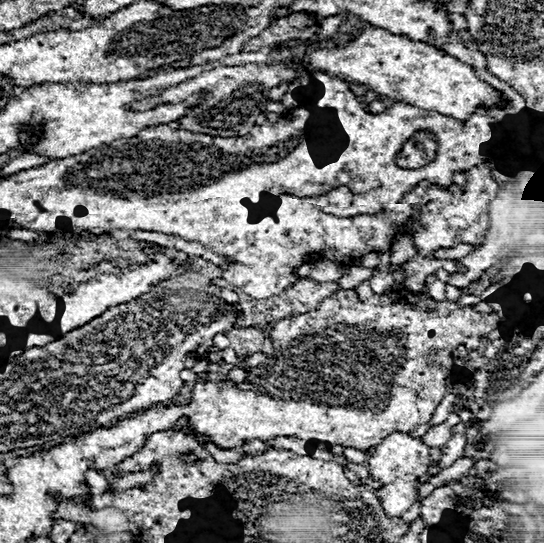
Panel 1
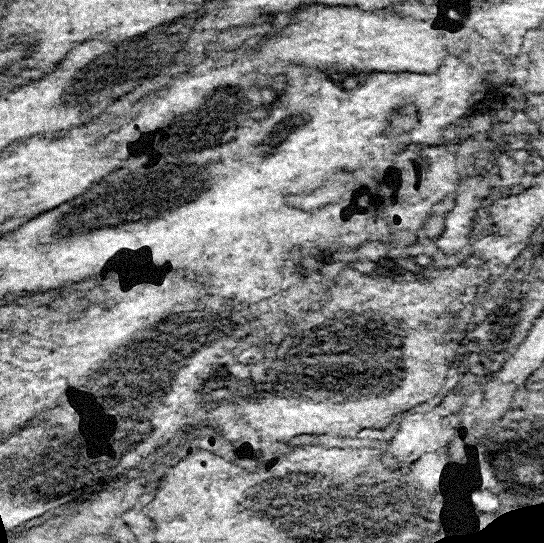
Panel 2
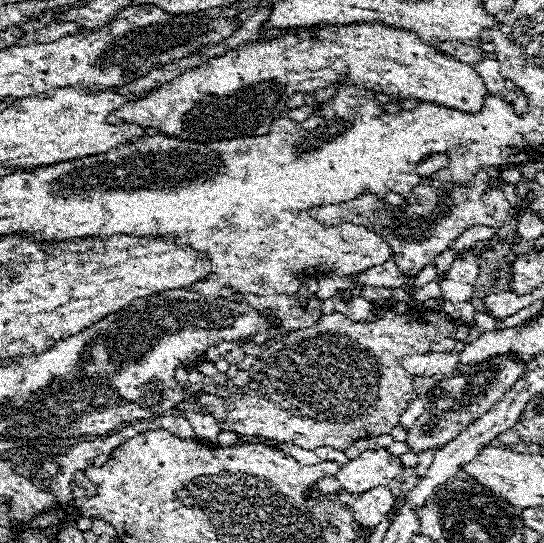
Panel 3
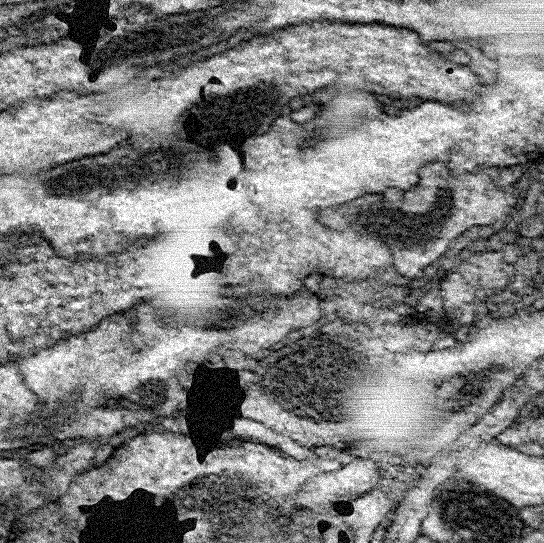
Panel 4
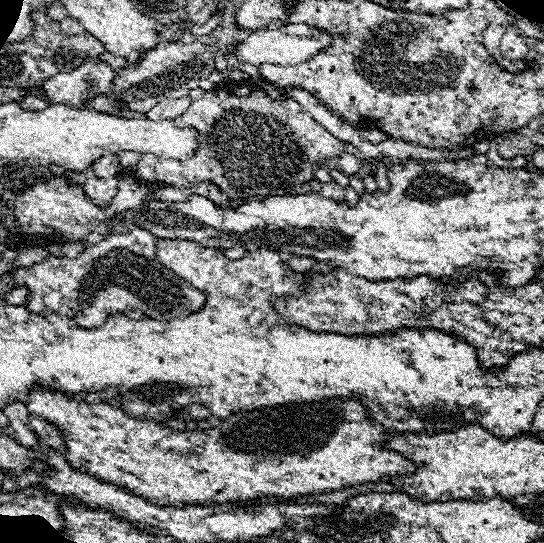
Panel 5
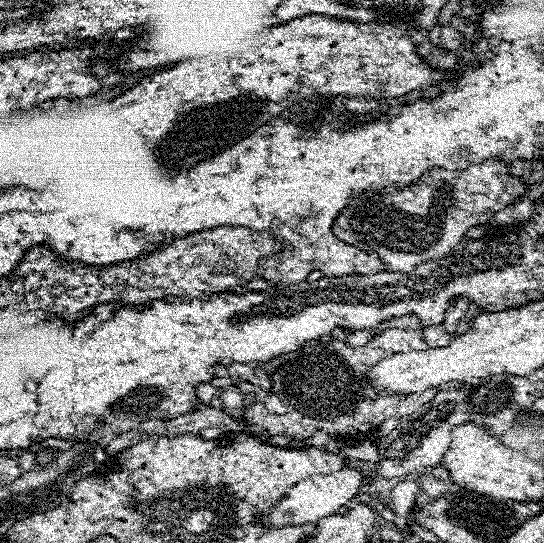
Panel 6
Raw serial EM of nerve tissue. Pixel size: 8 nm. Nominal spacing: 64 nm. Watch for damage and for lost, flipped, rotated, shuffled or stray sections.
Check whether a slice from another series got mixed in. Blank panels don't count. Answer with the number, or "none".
none

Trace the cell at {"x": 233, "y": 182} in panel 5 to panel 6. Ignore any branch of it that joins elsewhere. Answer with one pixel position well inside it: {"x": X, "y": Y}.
{"x": 329, "y": 373}

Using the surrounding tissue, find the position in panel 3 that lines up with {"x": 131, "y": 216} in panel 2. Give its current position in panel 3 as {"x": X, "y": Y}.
{"x": 148, "y": 184}

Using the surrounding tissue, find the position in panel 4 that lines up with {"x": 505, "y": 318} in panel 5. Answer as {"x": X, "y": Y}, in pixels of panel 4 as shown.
{"x": 35, "y": 293}

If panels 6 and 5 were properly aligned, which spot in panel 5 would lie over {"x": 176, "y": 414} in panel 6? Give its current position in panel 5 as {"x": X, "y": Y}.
{"x": 404, "y": 162}

